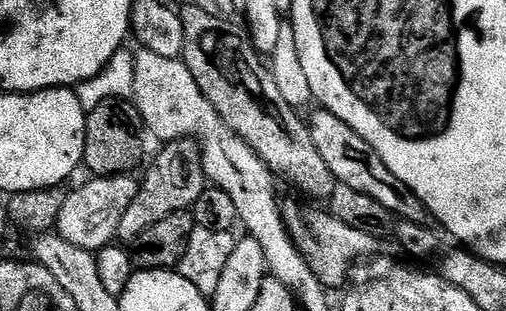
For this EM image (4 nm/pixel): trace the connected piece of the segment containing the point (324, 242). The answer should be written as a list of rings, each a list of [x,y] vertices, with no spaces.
[[[285,205],[282,213],[293,242],[302,252],[302,256],[308,262],[314,276],[318,276],[318,280],[325,288],[340,285],[343,287],[353,265],[361,260],[371,259],[379,251],[376,249],[379,248],[381,239],[377,235],[358,232],[358,228],[350,228],[350,224],[342,224],[342,220],[338,220],[327,212],[313,216],[312,230],[300,219],[298,207]]]

